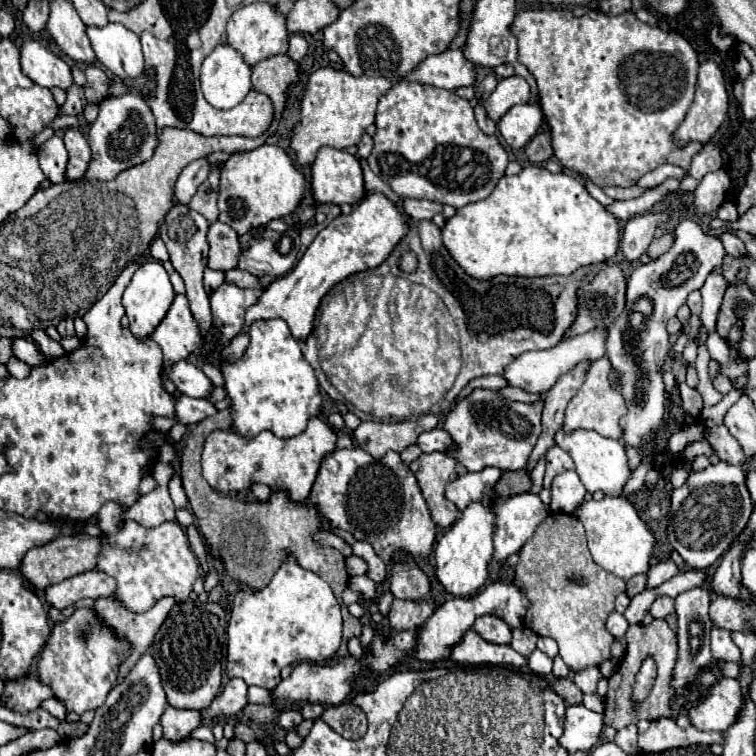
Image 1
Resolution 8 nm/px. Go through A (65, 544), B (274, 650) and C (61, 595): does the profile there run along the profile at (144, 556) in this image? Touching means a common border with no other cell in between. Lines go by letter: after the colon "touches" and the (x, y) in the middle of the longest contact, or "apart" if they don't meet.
A: touches (100, 551)
B: apart
C: touches (109, 575)

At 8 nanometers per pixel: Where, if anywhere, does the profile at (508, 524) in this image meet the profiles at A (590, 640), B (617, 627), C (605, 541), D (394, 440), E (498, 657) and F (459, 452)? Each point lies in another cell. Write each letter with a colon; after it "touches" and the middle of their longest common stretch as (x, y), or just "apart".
A: touches (535, 530)
B: apart
C: apart
D: apart
E: apart
F: apart

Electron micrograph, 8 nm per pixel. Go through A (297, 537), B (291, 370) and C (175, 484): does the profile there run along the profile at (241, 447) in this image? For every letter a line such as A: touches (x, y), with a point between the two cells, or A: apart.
A: touches (289, 494)
B: touches (273, 433)
C: apart

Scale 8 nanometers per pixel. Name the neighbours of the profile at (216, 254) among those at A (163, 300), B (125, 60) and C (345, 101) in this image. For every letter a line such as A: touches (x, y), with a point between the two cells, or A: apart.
A: apart
B: apart
C: apart

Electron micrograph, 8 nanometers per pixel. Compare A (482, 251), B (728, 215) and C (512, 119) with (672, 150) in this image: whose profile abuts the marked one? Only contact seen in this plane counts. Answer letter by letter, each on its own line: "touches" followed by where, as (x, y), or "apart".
A: touches (572, 173)
B: apart
C: touches (542, 111)

